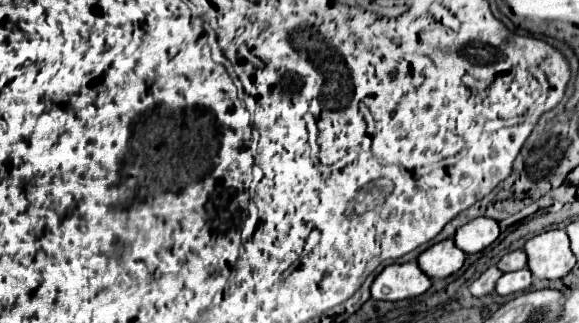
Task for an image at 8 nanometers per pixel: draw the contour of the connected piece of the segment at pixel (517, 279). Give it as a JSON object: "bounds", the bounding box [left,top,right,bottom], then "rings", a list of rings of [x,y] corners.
{"bounds":[496,268,534,296],"rings":[[[528,268],[524,270],[516,270],[516,272],[508,272],[504,274],[500,280],[498,280],[498,286],[496,286],[496,292],[500,296],[508,296],[508,294],[518,294],[518,292],[524,292],[528,288],[532,288],[534,284],[534,276]]]}

